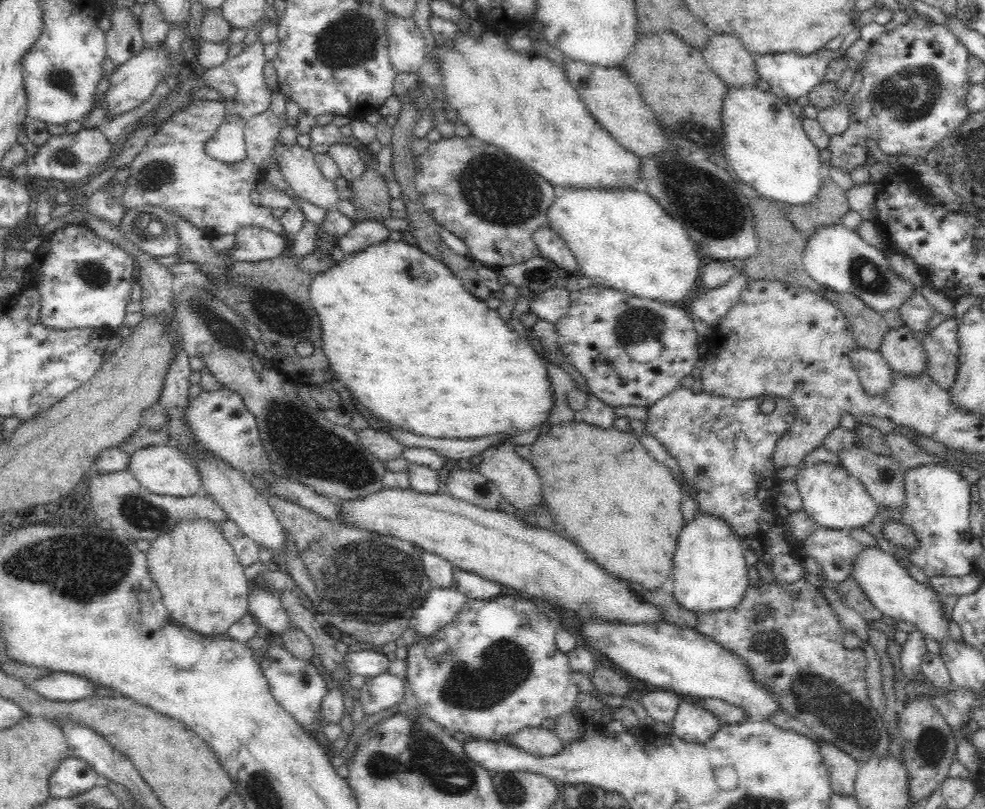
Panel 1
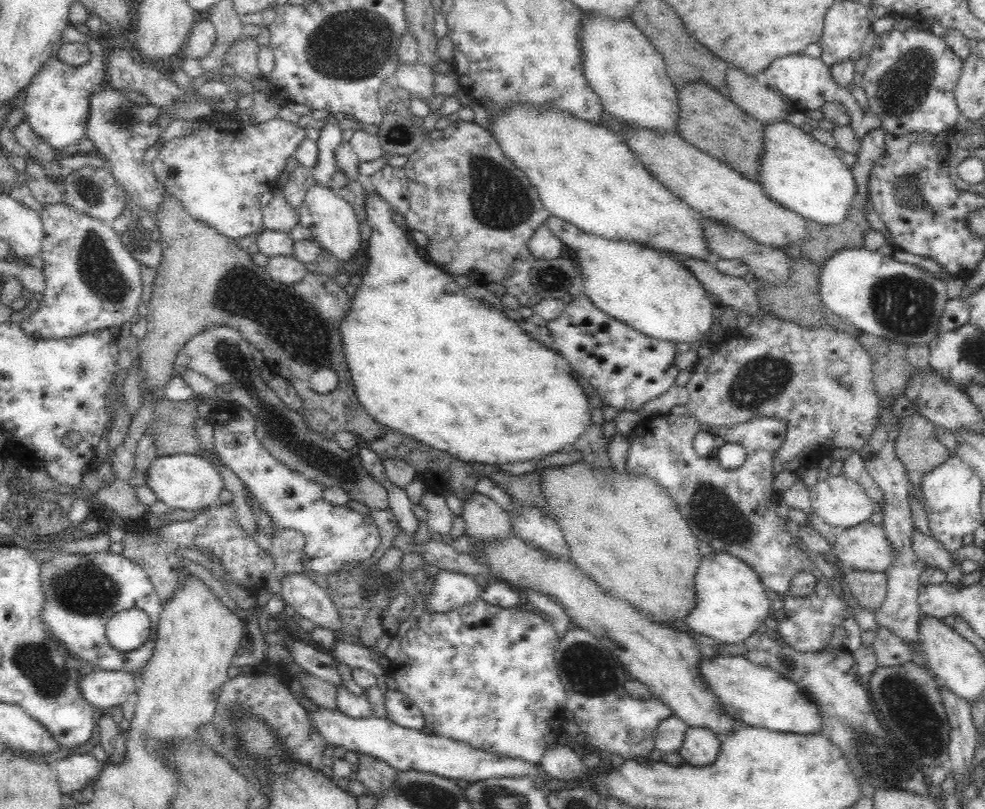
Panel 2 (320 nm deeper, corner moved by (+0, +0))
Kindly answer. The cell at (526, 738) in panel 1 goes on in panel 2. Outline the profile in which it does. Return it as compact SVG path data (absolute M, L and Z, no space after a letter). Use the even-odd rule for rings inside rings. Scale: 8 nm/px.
M554 744L546 749L540 765L552 779L566 782L581 778L587 772L580 756L568 746L560 744Z

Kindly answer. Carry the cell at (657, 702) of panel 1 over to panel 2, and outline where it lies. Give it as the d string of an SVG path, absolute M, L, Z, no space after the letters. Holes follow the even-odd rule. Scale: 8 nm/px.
M674 715L661 720L653 732L654 749L658 750L661 756L679 753L682 744L684 744L687 728L688 725Z

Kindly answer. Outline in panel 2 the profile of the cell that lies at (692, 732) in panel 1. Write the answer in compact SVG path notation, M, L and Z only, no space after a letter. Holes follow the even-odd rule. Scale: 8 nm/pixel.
M688 727L683 742L679 754L689 766L710 766L721 752L720 741L708 728Z

